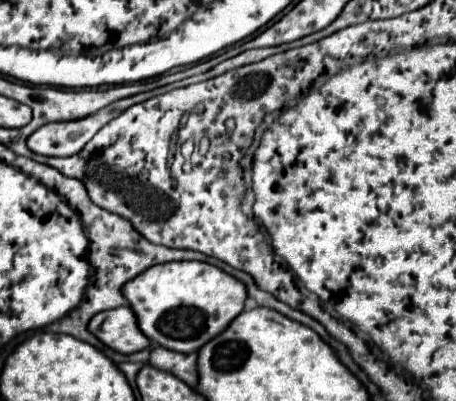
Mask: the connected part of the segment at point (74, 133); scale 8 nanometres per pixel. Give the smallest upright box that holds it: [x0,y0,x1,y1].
[26,94,150,156]

